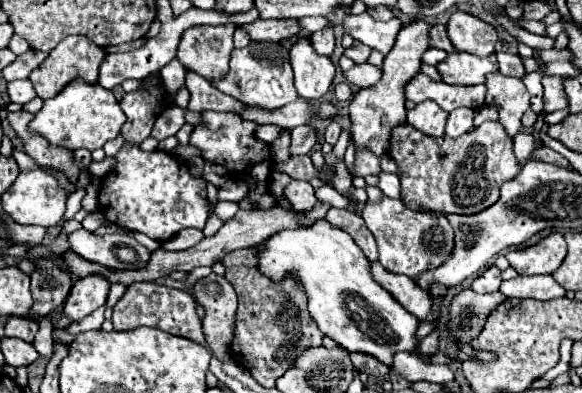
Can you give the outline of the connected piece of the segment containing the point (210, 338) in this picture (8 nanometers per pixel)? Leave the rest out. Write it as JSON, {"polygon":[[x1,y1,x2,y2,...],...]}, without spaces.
{"polygon":[[222,277,222,295,218,299,212,299,202,291,202,285,204,279,196,281,190,293,194,295,196,303,204,307,204,319,202,319,204,337,210,345,212,355,218,361,230,361,228,349,234,339,234,321,236,321,236,305,238,305,234,287,226,281,226,277]]}

